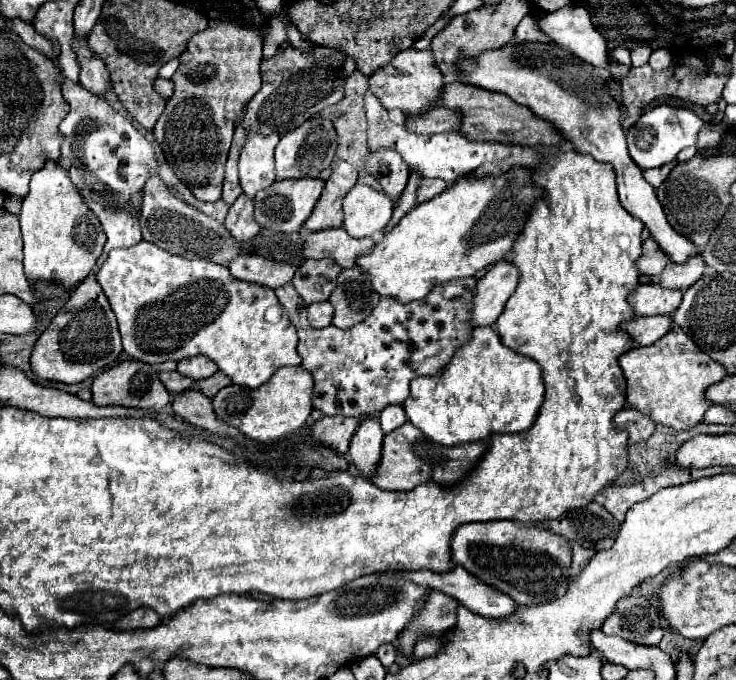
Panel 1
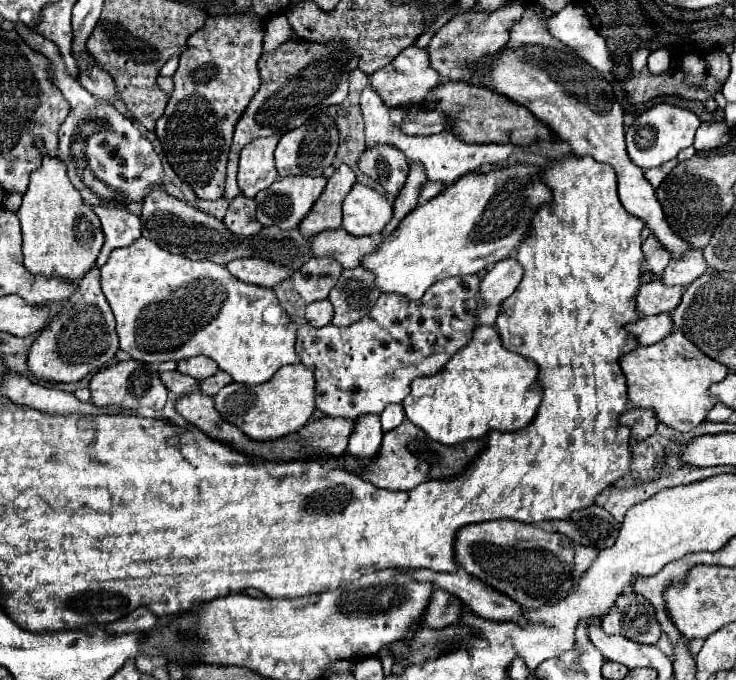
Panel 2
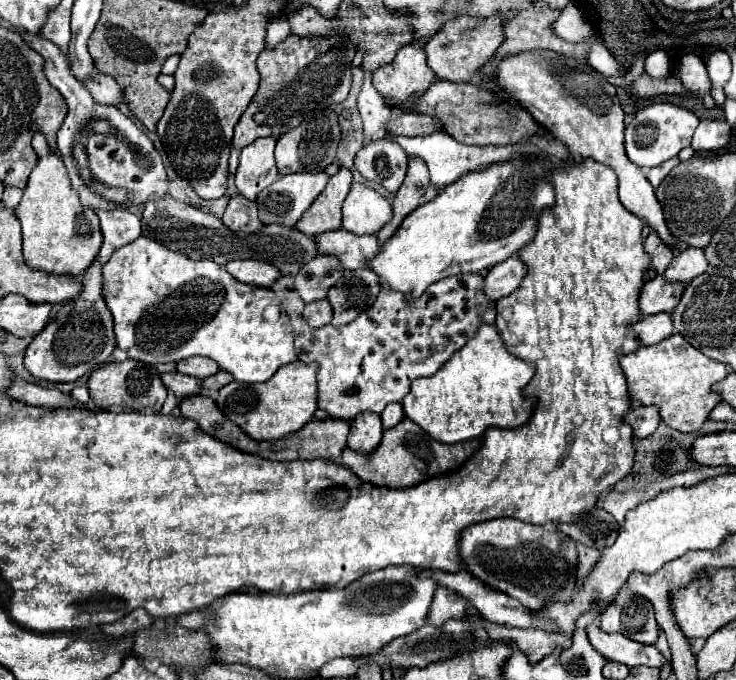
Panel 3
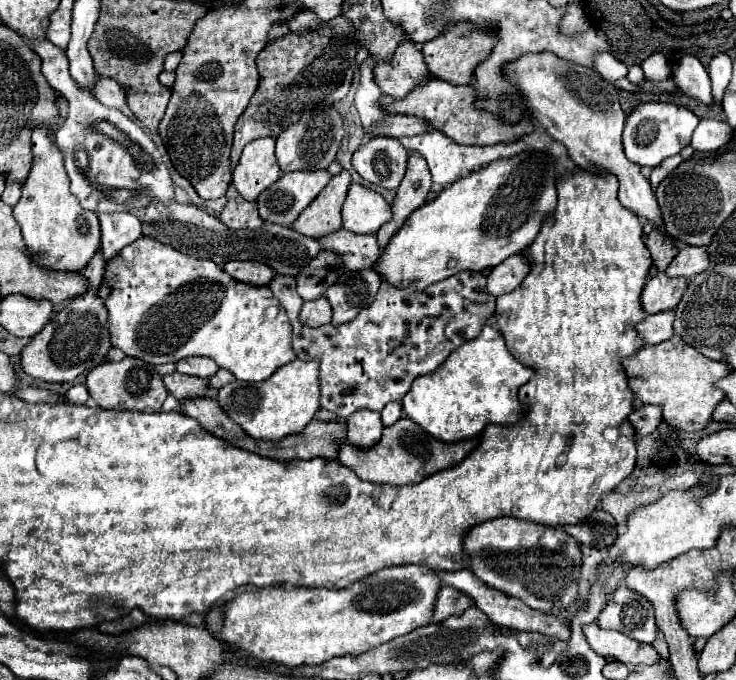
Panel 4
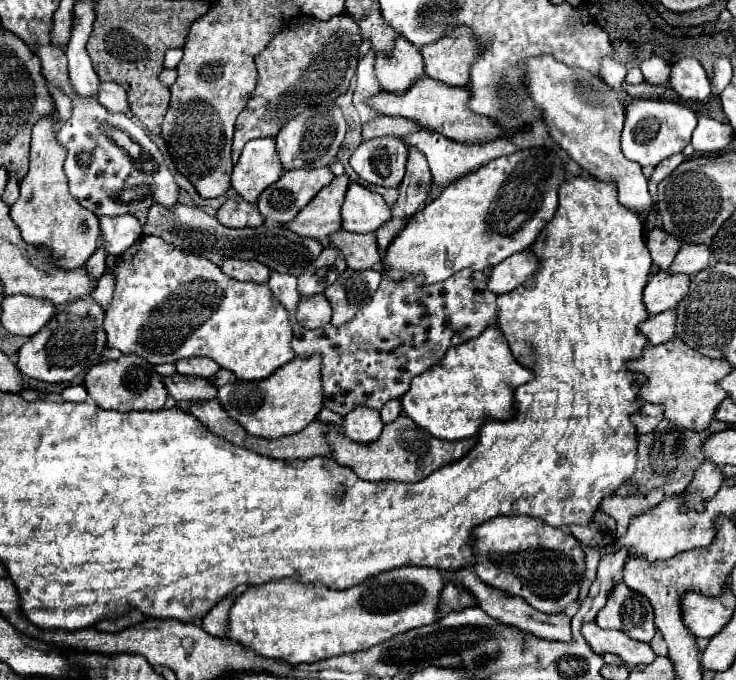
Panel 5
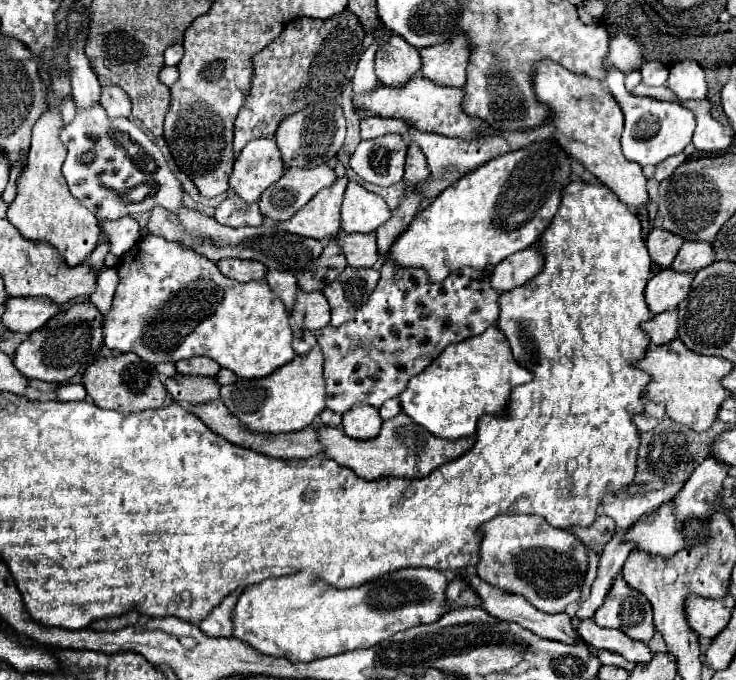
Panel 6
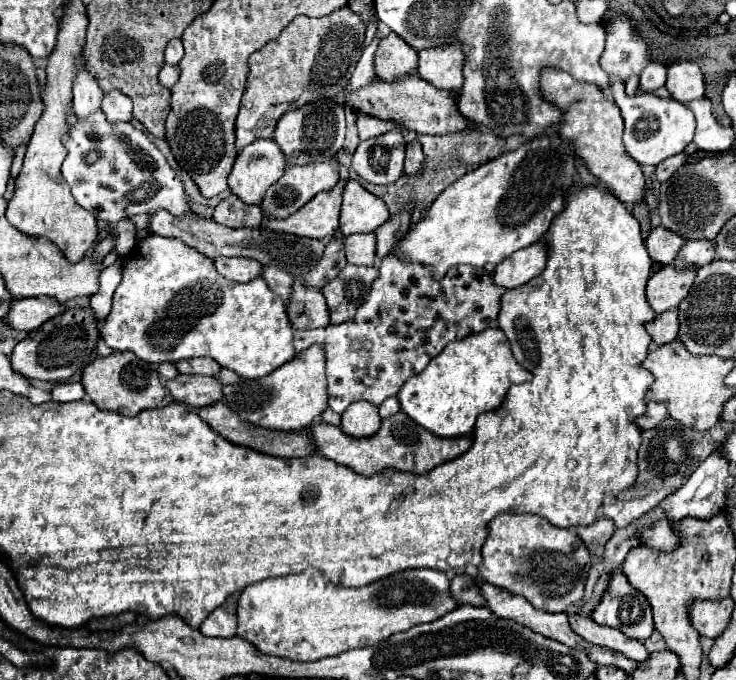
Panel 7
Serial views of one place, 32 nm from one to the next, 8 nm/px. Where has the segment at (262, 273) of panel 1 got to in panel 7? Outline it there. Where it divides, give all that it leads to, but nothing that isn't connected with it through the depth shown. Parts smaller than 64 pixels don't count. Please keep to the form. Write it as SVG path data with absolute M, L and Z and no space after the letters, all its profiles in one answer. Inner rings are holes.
M218 256L214 258L214 268L218 274L222 274L228 280L234 282L248 282L260 276L260 268L262 264L250 258L226 258L226 256Z

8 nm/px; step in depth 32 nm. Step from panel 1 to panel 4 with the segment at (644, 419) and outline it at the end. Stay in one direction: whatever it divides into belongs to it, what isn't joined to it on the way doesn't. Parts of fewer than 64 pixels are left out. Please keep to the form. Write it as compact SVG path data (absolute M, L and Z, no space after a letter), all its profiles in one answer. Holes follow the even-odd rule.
M642 404L628 416L628 420L636 428L636 436L648 436L662 422L662 410L652 404Z

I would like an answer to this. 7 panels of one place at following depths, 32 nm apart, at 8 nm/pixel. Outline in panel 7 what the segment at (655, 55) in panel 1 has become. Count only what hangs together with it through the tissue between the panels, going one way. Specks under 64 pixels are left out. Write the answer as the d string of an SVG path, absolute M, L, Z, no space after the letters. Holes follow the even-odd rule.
M652 64L648 66L642 76L640 76L640 88L644 92L652 92L652 90L658 90L662 88L666 82L666 68L662 64Z

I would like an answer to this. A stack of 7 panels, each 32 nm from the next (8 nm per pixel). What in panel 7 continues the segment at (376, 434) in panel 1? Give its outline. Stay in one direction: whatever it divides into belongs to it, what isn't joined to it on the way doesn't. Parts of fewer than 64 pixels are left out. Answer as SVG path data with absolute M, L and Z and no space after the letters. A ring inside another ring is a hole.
M364 400L350 404L344 412L342 412L342 422L340 428L354 438L364 438L364 436L372 436L378 432L380 428L380 416L378 416L378 408L374 404L368 404Z

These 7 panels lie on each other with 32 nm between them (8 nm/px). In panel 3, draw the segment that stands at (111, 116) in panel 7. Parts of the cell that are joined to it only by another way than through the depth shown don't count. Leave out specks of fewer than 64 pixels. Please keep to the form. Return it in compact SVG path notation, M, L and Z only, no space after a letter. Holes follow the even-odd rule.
M94 70L92 80L88 80L84 86L92 92L92 96L94 96L100 104L120 106L120 104L124 102L122 88L118 86L118 82L116 82L112 76L104 76L104 74L98 74L98 72Z

